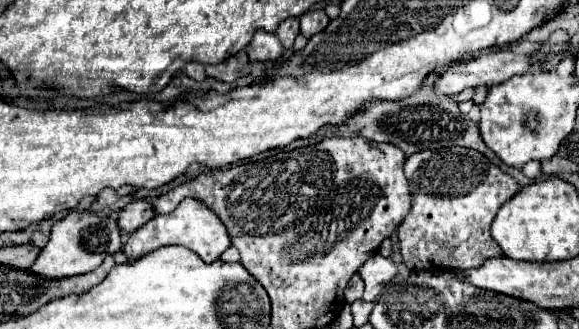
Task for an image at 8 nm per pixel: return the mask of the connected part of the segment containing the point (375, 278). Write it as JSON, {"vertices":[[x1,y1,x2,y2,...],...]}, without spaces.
{"vertices":[[374,253,364,265,362,269,358,271,364,279,364,299,366,301,374,301,378,297,378,293,382,291,384,285,388,285,392,281,392,277,398,273,396,265,386,259,386,257,380,257,380,253]]}

